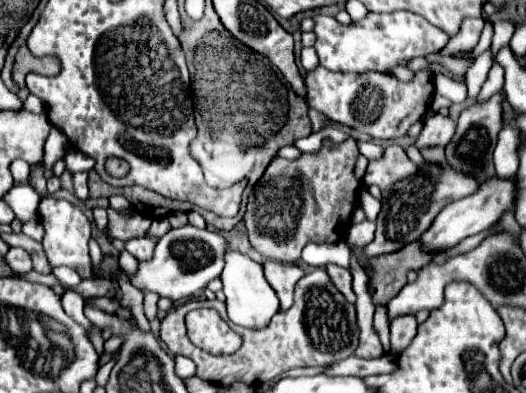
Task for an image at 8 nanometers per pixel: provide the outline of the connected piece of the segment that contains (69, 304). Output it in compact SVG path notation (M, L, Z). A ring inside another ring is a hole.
M63 293L63 295L61 295L61 305L63 305L65 313L67 313L69 317L73 317L81 327L85 327L85 329L91 327L91 321L85 319L85 315L83 315L85 301L83 301L81 295L77 295L77 293Z

